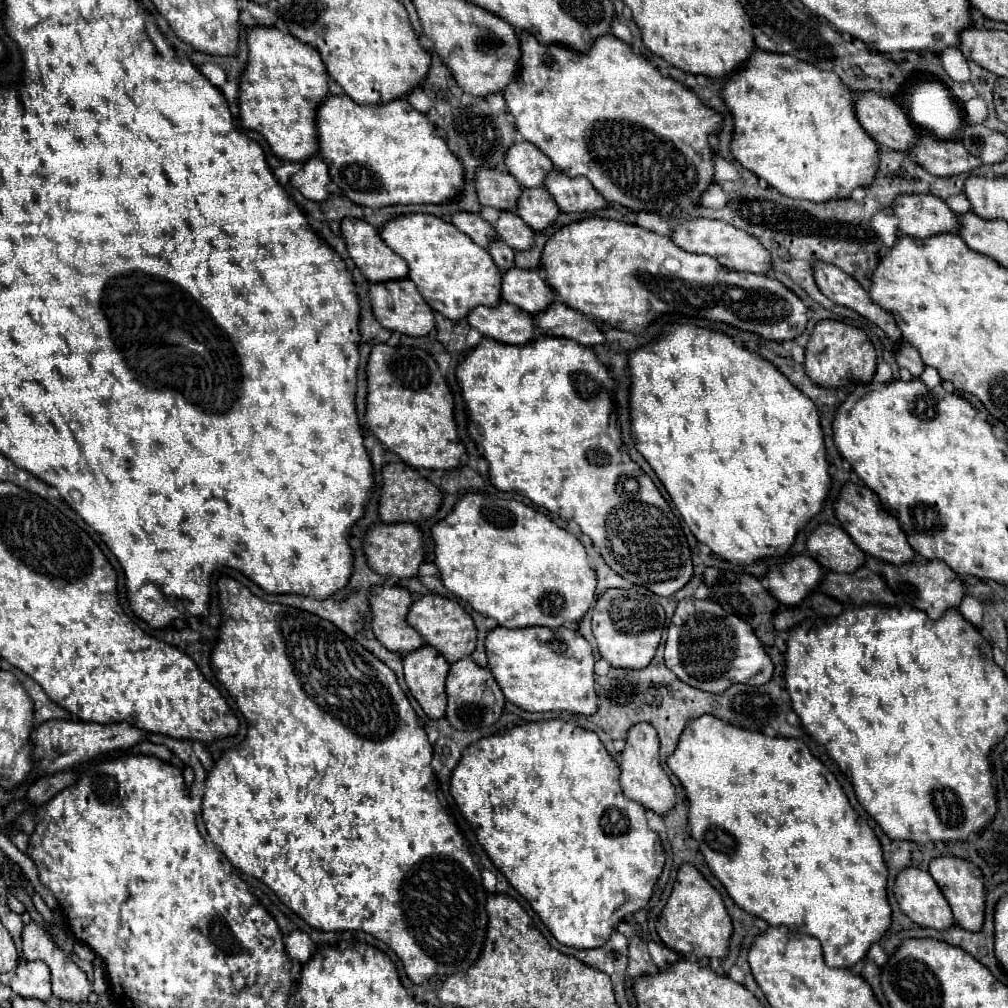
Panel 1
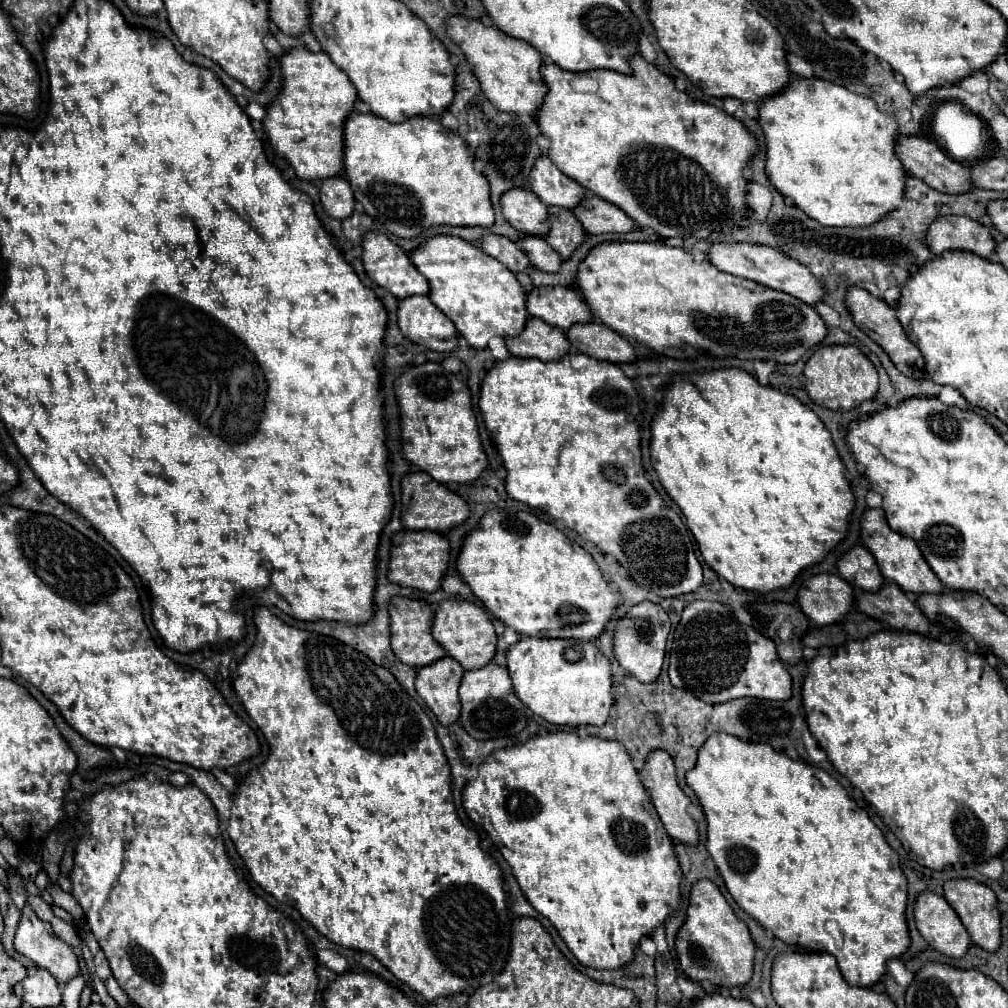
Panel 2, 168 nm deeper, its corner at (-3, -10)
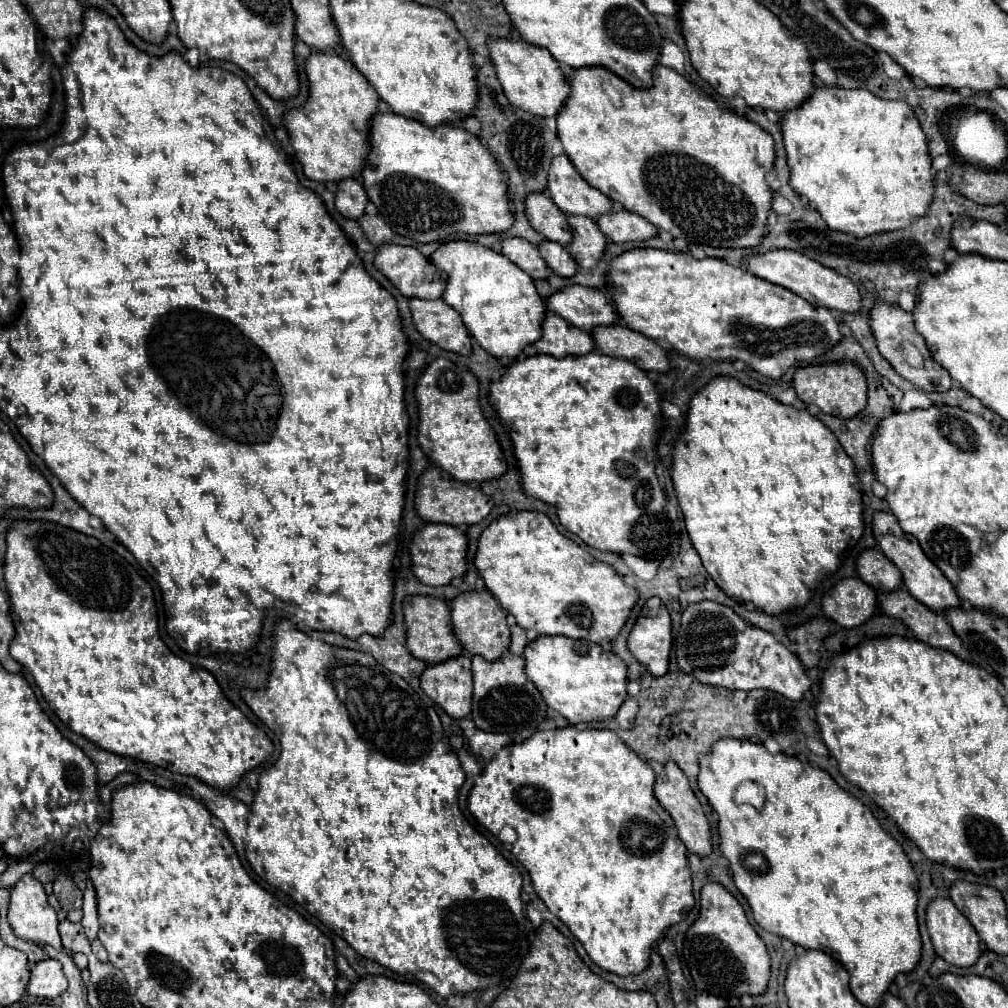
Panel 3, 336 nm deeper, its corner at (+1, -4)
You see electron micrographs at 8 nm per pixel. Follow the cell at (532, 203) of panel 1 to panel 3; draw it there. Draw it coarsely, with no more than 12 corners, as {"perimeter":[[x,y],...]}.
{"perimeter":[[569,215],[567,251],[581,269],[595,267],[607,249],[589,217]]}

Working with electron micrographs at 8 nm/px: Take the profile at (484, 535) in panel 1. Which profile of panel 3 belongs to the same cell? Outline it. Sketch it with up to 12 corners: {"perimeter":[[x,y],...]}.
{"perimeter":[[519,511],[475,567],[517,625],[609,643],[639,601],[611,565]]}

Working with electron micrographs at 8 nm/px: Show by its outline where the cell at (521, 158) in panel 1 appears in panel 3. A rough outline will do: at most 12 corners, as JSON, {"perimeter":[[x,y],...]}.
{"perimeter":[[567,155],[553,159],[547,191],[567,215],[615,209]]}

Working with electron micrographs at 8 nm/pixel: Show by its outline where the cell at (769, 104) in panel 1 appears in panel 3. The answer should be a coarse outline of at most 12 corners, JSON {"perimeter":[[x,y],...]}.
{"perimeter":[[817,87],[783,115],[831,229],[909,227],[935,193],[911,105]]}

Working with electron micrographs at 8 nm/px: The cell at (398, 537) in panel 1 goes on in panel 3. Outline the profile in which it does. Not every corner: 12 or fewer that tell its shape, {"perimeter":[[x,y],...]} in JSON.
{"perimeter":[[429,523],[413,535],[413,573],[447,585],[467,571],[469,539]]}

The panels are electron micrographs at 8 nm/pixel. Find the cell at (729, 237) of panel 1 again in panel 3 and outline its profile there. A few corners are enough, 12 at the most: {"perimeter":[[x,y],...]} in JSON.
{"perimeter":[[771,249],[747,257],[753,275],[813,305],[861,311],[849,277],[799,255]]}

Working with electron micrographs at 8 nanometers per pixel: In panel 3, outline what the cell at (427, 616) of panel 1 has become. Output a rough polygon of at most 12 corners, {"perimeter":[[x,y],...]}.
{"perimeter":[[489,591],[457,595],[455,633],[467,653],[507,651],[507,613]]}

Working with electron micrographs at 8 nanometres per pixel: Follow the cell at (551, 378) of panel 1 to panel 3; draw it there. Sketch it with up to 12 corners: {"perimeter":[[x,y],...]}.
{"perimeter":[[599,353],[521,357],[489,401],[527,495],[665,559],[661,397]]}

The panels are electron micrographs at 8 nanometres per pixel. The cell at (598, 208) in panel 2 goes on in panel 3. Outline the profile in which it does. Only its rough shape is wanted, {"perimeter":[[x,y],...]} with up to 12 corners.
{"perimeter":[[619,209],[597,219],[615,243],[647,241],[657,227]]}

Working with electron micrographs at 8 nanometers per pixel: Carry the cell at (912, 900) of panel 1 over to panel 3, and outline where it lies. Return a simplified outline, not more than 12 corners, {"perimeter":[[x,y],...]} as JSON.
{"perimeter":[[951,899],[929,905],[935,953],[971,967],[983,953],[977,931]]}

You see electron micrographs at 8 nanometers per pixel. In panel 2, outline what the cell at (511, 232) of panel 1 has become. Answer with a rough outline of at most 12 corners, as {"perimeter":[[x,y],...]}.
{"perimeter":[[525,235],[517,245],[541,271],[559,269],[561,257],[543,237]]}

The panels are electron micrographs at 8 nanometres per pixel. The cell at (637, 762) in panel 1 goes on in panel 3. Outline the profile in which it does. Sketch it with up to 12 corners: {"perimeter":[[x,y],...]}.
{"perimeter":[[675,763],[655,797],[691,853],[713,853],[709,819]]}

